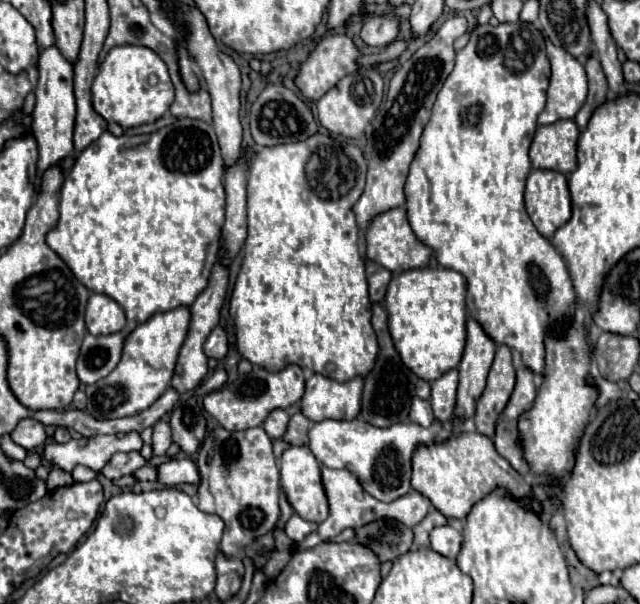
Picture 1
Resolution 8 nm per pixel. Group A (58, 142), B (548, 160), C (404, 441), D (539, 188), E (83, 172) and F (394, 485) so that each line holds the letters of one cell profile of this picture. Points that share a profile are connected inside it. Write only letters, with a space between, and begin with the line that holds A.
A
B
C F
D
E

